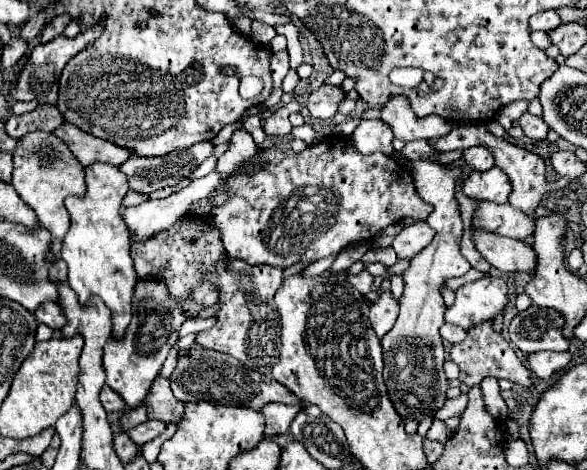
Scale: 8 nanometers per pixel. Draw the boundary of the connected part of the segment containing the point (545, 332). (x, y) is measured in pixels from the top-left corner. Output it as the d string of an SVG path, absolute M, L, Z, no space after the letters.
M531 305L509 325L509 339L511 343L525 355L553 349L553 351L567 351L569 341L563 337L563 317L559 311L549 307L535 307Z

